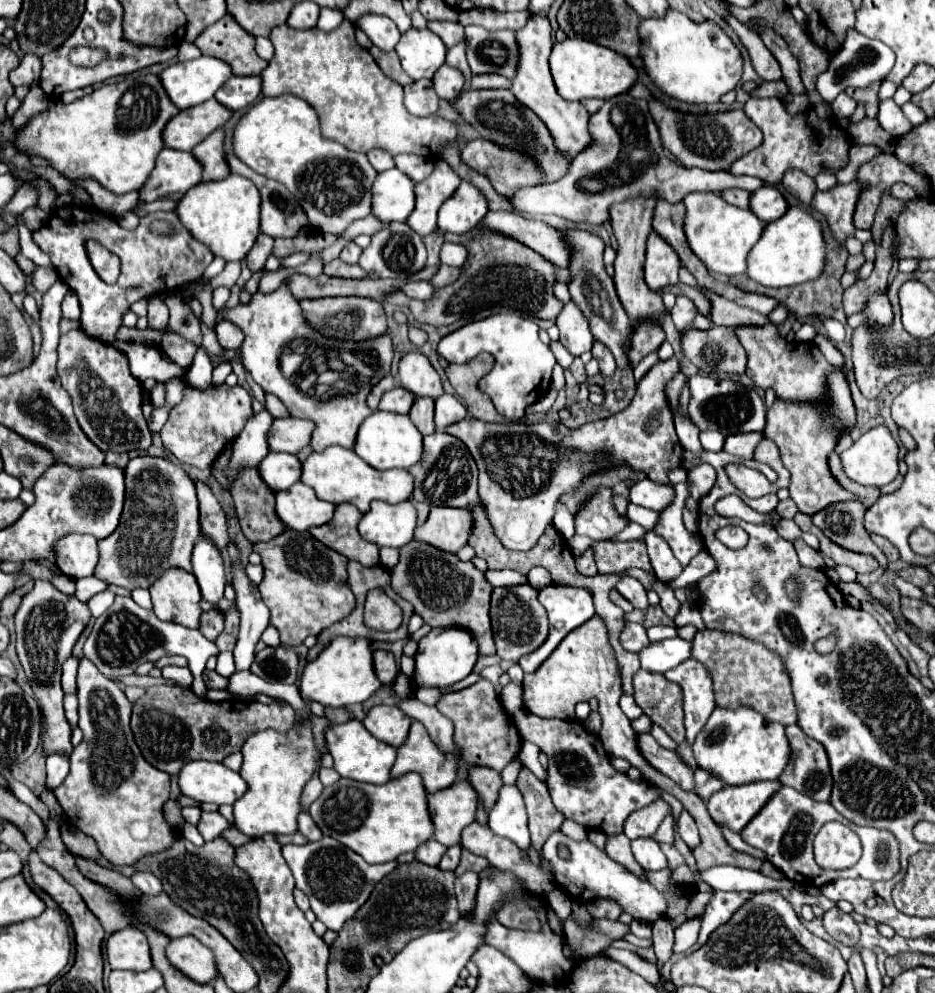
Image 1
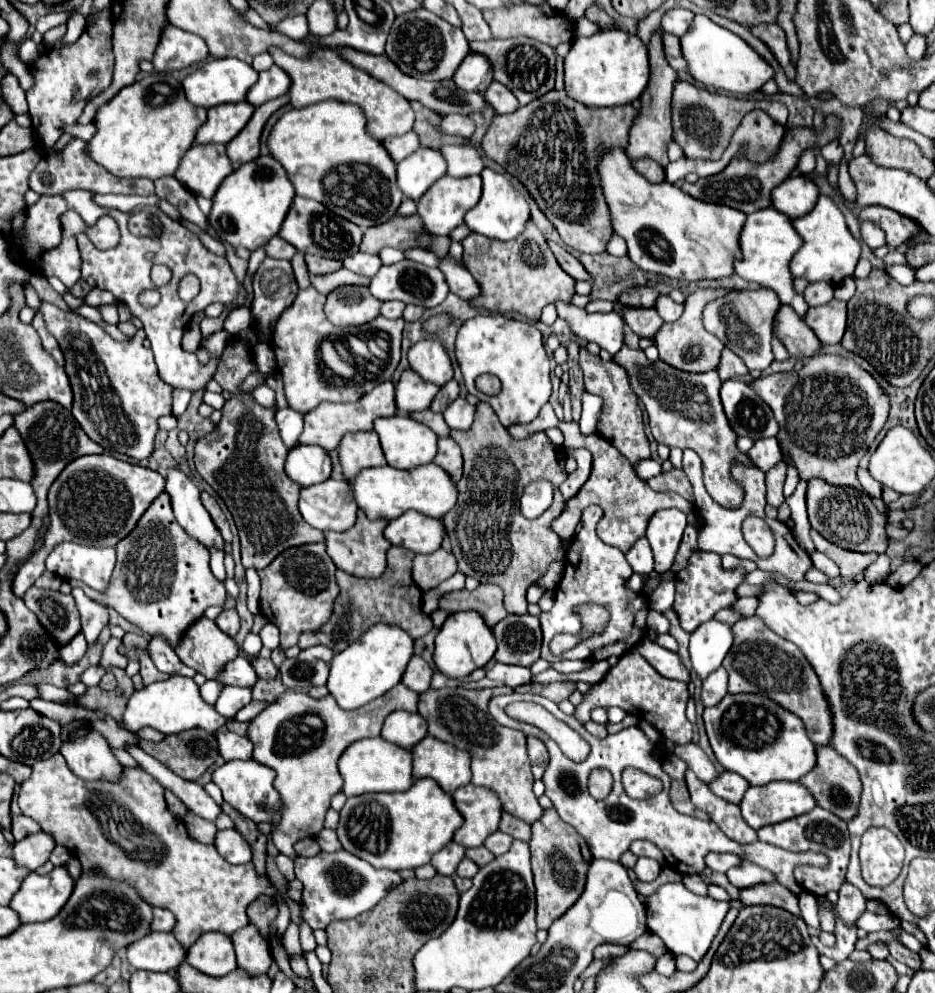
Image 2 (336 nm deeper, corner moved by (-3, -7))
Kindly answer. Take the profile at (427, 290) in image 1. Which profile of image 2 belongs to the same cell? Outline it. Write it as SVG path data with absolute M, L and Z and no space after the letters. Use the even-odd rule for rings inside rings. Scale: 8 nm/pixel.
M384 302L380 308L380 314L384 318L400 318L404 312L404 306L406 304L402 304L402 302Z

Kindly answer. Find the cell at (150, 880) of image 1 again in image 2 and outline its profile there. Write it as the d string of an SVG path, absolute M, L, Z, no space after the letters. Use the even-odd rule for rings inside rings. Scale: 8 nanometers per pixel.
M154 908L154 920L152 920L152 930L164 930L170 932L176 924L176 918L164 910L164 908Z

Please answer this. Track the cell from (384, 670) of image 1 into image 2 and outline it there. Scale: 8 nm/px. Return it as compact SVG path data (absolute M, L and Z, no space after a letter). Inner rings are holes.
M412 656L408 668L406 668L406 676L402 678L402 682L406 686L410 686L414 692L426 692L430 688L430 680L432 680L432 668L426 660L422 660L420 656Z

